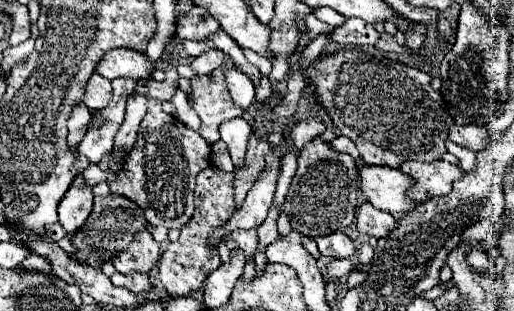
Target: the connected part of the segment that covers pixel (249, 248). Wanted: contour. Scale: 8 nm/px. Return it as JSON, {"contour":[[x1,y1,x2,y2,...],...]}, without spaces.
{"contour":[[249,229,249,231,243,231,243,233,235,233,233,239,239,243,241,251,245,253,245,259,251,261,255,251,257,251,257,231]]}

